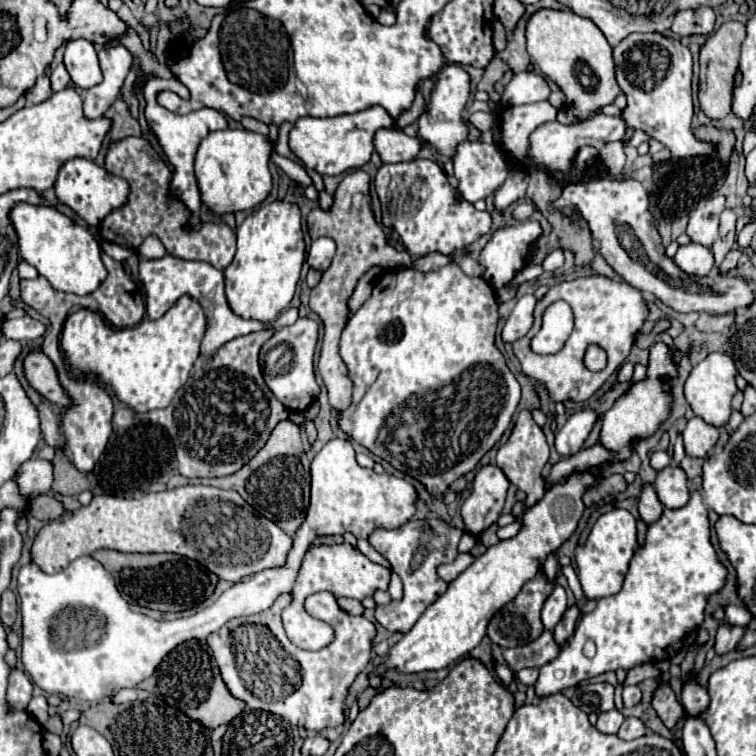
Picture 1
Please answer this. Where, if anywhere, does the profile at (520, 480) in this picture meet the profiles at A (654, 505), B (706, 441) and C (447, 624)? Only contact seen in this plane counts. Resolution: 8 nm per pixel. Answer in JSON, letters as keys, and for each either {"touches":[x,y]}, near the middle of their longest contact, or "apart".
{"A":"apart","B":"apart","C":{"touches":[538,502]}}

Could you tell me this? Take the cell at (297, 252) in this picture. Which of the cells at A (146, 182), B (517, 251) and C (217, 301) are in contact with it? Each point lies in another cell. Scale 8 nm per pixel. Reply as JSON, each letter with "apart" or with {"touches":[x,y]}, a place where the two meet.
{"A":{"touches":[235,251]},"B":"apart","C":{"touches":[242,316]}}

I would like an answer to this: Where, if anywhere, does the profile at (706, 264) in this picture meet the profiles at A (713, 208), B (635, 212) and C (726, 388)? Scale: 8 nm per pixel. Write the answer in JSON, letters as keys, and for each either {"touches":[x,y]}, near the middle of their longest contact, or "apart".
{"A":{"touches":[701,244]},"B":{"touches":[688,272]},"C":"apart"}

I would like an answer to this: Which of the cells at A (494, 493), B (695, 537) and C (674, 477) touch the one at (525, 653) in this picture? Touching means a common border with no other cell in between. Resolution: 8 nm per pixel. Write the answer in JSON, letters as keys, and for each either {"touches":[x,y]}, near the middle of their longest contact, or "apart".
{"A":"apart","B":{"touches":[551,660]},"C":"apart"}

